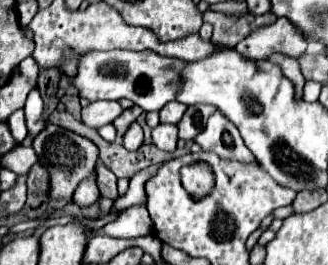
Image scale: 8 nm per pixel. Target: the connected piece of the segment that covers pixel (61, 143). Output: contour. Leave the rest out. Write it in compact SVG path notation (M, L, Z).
M47 125L33 141L33 149L37 153L39 163L49 171L49 191L47 197L49 199L71 199L77 185L87 179L89 175L95 173L95 165L99 159L99 149L93 141L67 131L63 127L57 125Z

